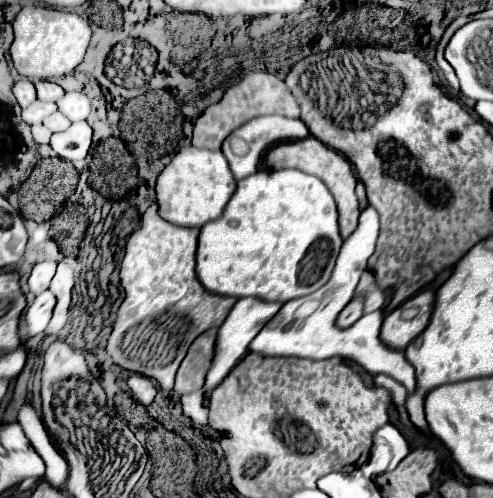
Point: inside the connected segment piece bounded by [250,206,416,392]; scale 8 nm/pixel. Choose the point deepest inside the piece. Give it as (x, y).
(306, 327)

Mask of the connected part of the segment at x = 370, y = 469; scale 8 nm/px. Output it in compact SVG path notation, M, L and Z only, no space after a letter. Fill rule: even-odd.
M382 426L374 434L374 444L370 450L370 458L366 464L360 466L362 474L370 480L376 480L376 476L394 470L402 458L408 454L408 442L394 426Z

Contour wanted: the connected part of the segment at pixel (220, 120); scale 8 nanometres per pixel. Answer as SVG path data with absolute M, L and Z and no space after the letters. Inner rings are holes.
M248 71L242 76L242 80L234 86L230 86L224 94L224 98L212 106L208 106L202 116L194 124L194 138L192 146L196 148L208 148L208 150L220 150L222 142L242 124L250 122L254 116L264 114L280 114L280 116L300 116L298 102L284 80L276 78L274 74L266 71Z

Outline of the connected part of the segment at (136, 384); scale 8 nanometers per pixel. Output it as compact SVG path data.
M134 373L128 378L128 386L130 386L130 392L132 392L134 400L146 407L150 406L150 402L154 401L158 392L150 378L138 373Z

